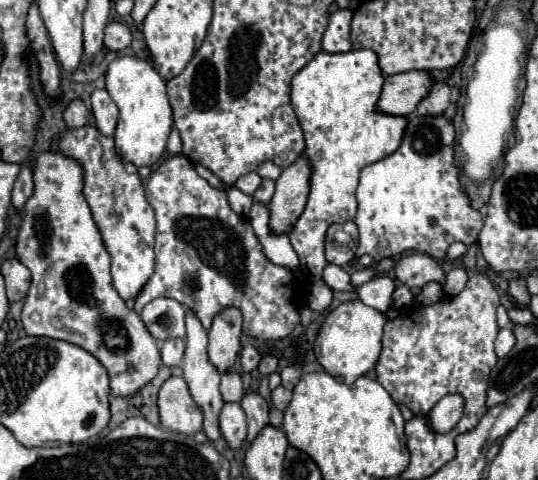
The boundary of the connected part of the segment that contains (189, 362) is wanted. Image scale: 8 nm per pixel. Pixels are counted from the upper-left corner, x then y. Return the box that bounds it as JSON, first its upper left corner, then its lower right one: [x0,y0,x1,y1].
[182,311,222,441]

